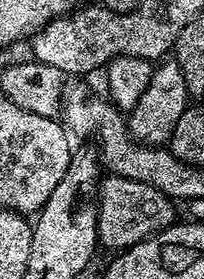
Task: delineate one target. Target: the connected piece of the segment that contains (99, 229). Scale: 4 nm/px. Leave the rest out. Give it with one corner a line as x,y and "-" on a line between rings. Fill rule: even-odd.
105,177
101,181
96,203
96,237
103,243
112,243
112,245
144,242
177,221
176,206
177,203
173,199
167,198
165,194
158,192
158,188
154,188
150,184
129,178

